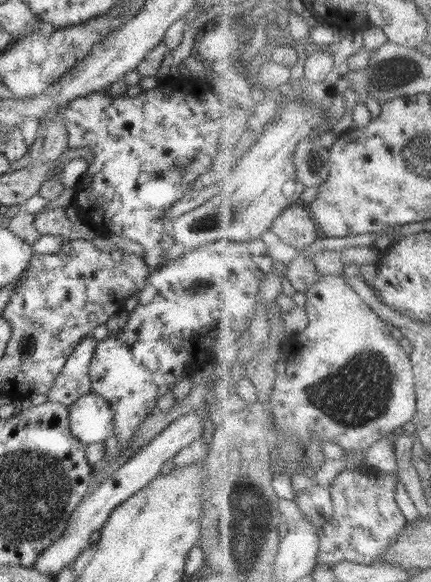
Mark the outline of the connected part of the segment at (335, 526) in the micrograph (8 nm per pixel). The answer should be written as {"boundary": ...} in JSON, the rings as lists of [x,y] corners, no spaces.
{"boundary":[[[347,468],[334,480],[331,493],[335,502],[335,516],[321,530],[321,563],[340,563],[350,560],[361,564],[378,565],[383,553],[393,546],[408,527],[410,521],[396,503],[398,476],[378,471],[375,481],[362,491],[360,471]]]}

